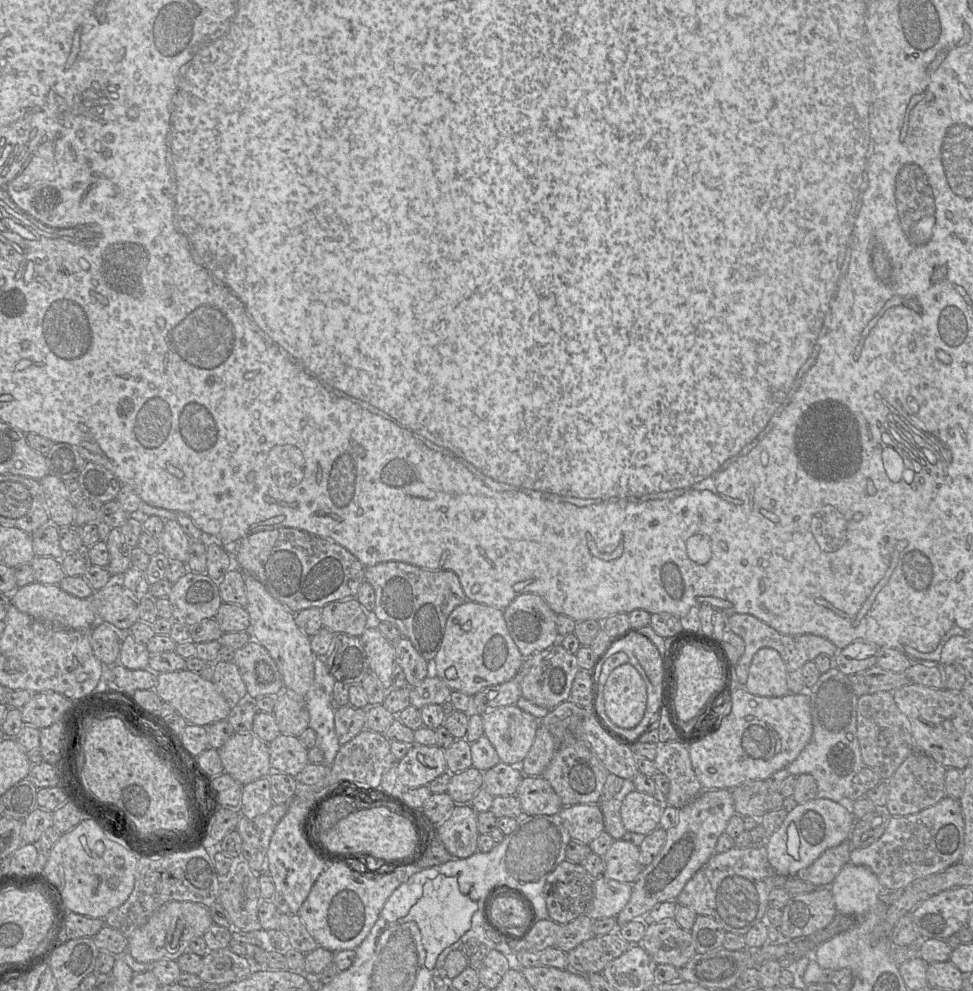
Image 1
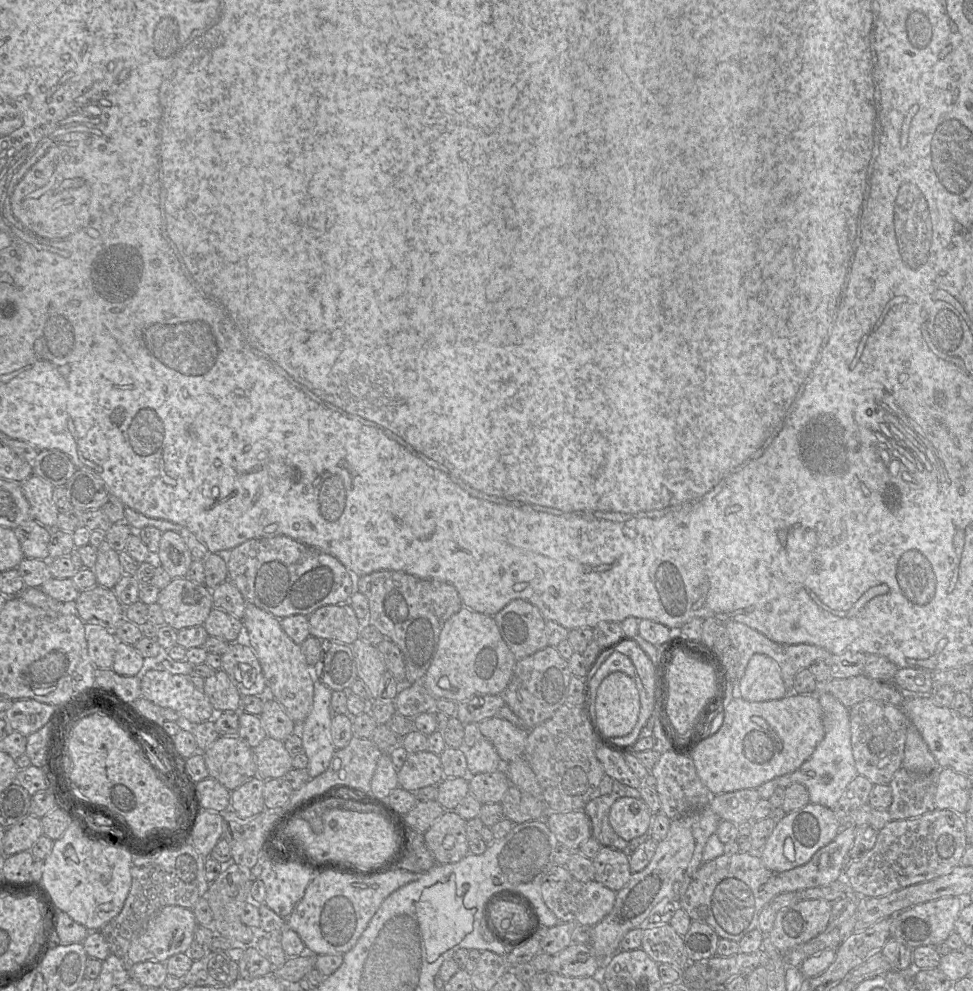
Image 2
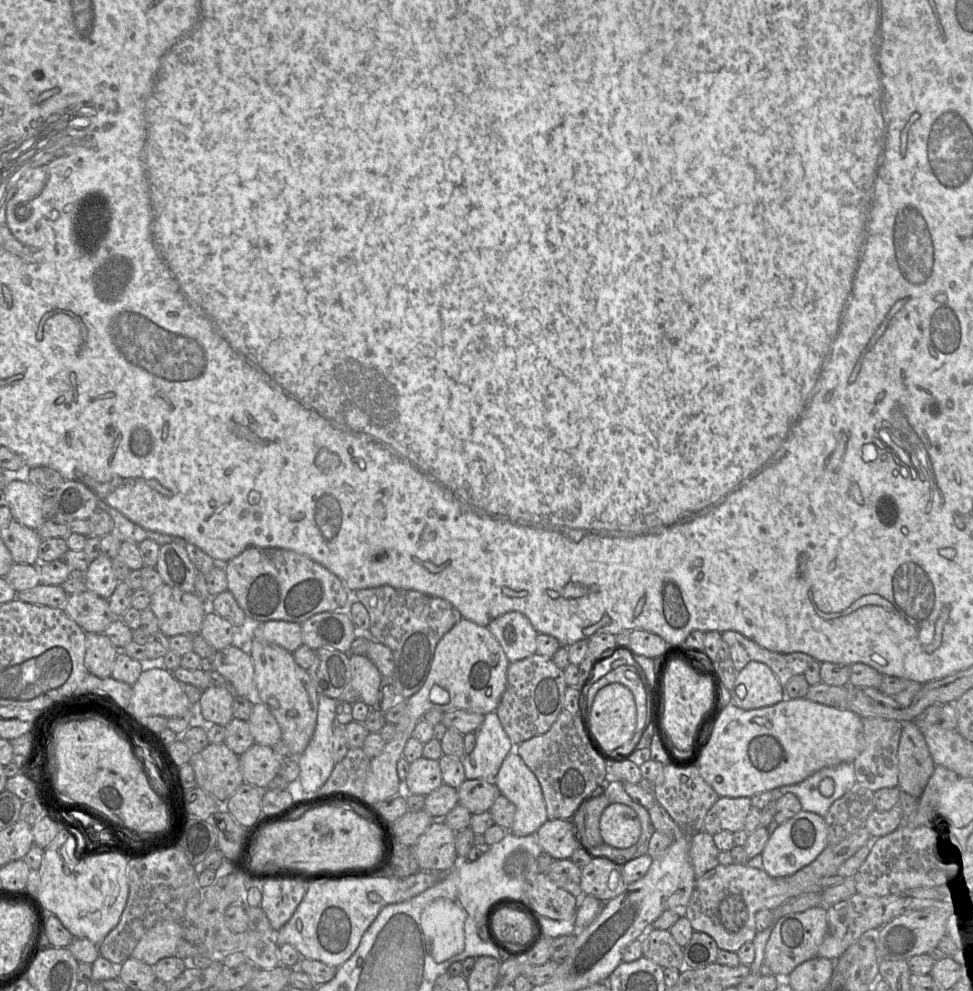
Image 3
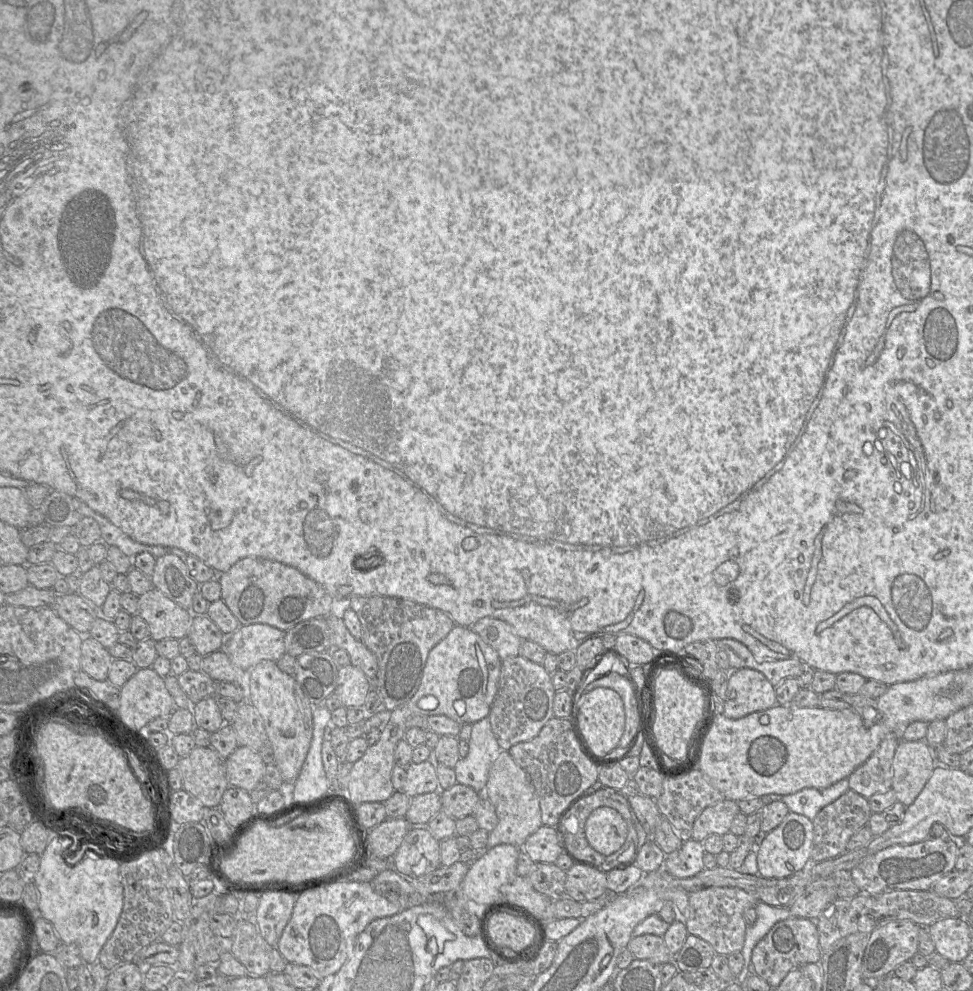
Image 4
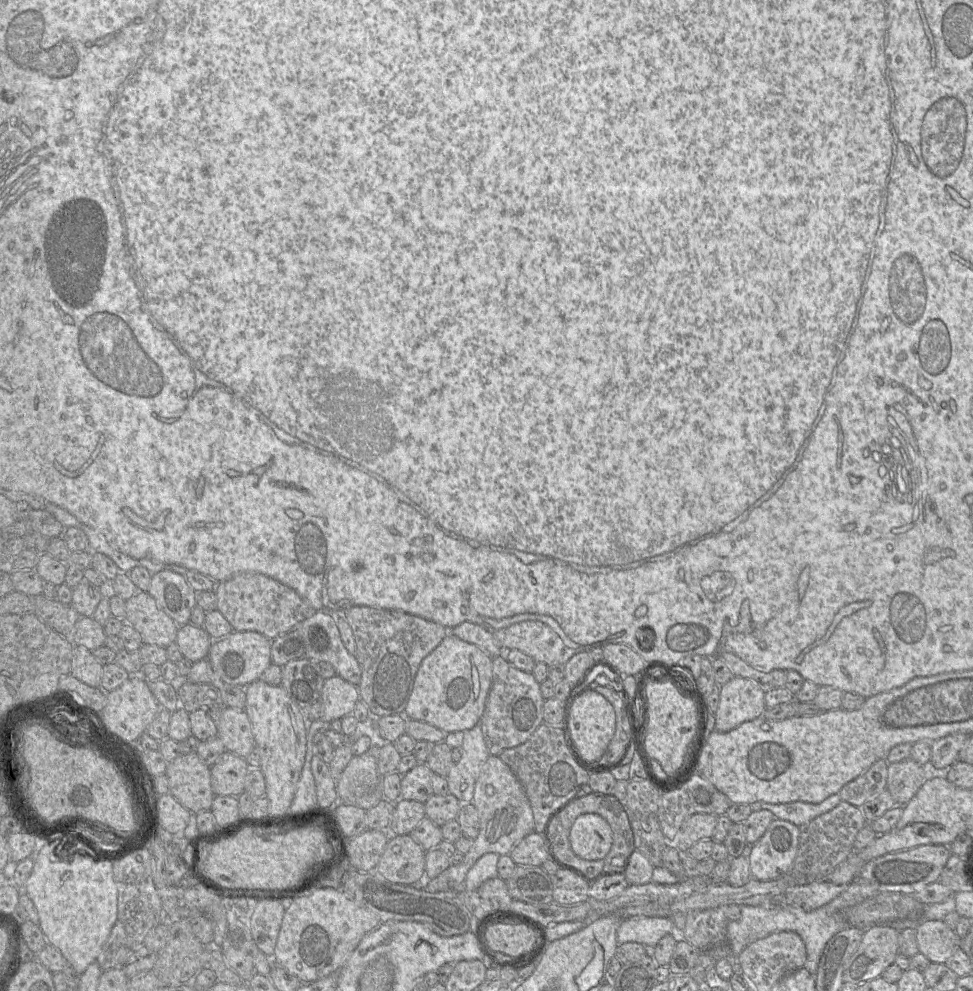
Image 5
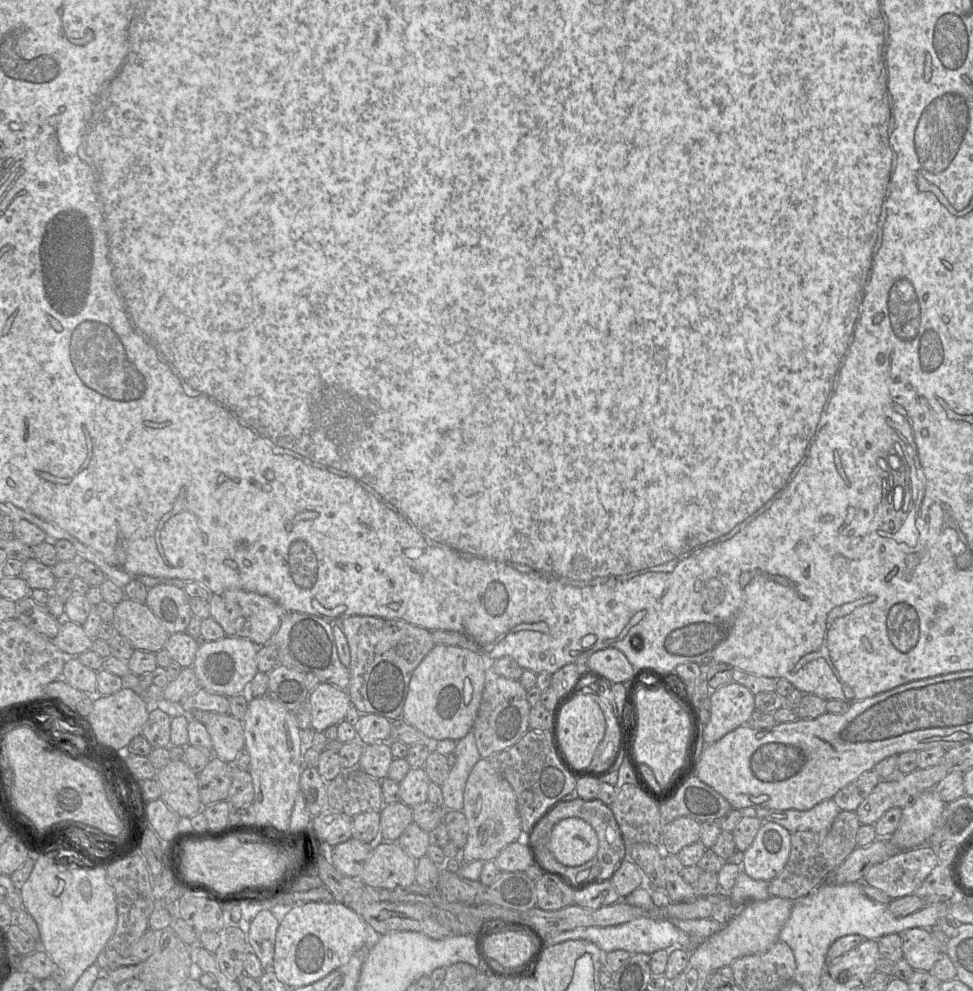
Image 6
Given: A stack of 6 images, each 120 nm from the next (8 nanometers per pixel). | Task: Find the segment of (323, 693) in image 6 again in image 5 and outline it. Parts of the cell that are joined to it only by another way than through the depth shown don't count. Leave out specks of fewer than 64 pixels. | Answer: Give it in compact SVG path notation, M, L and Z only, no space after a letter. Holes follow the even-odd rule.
M334 675L325 680L320 701L323 704L322 720L332 722L349 715L360 699L357 686Z

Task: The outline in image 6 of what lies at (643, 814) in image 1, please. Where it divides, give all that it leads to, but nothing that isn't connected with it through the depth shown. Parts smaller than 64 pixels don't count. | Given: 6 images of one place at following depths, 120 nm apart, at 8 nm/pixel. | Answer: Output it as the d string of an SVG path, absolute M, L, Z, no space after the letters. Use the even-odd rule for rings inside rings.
M571 817L559 821L551 830L549 849L564 866L580 866L597 856L598 837L590 824Z

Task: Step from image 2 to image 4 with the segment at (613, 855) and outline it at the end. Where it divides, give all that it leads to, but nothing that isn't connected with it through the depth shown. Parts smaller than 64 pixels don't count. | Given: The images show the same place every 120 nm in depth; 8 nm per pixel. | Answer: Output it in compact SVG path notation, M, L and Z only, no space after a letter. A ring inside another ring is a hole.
M578 863L566 871L566 896L576 901L591 901L607 893L607 873Z

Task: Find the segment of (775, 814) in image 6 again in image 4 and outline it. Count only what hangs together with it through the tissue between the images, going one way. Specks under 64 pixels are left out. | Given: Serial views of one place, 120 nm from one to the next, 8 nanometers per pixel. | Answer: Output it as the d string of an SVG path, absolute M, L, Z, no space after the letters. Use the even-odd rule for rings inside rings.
M848 778L842 779L825 789L804 788L794 794L769 794L761 797L765 805L774 801L783 801L791 812L801 814L811 821L828 804L834 802L849 790Z

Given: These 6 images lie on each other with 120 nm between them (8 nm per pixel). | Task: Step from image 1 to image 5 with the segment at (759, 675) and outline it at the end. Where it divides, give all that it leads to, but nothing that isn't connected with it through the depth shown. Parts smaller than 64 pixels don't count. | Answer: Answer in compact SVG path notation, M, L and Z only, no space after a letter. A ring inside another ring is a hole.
M738 676L722 685L715 714L715 731L729 732L762 716L767 708L765 693L752 680Z

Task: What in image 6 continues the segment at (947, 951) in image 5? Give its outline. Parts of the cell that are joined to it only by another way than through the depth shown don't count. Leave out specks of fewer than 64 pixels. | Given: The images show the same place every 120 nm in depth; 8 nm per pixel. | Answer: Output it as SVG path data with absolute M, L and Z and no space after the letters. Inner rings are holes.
M911 928L899 934L903 958L914 970L929 971L942 952L931 931L926 928Z

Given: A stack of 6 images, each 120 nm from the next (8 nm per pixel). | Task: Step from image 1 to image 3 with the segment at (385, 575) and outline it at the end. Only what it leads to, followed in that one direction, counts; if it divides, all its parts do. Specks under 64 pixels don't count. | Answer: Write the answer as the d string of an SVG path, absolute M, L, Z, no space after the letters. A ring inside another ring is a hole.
M383 585L355 591L359 602L366 608L369 619L369 636L390 648L394 658L394 670L389 679L399 699L407 699L423 685L433 660L433 655L441 638L461 619L459 610L449 601L416 590Z

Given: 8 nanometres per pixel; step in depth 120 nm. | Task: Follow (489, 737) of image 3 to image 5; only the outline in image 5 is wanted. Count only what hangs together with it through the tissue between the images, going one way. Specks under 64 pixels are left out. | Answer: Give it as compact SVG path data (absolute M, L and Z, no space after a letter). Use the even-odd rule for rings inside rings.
M481 726L464 731L462 757L447 775L449 793L461 803L471 803L479 773L490 756Z

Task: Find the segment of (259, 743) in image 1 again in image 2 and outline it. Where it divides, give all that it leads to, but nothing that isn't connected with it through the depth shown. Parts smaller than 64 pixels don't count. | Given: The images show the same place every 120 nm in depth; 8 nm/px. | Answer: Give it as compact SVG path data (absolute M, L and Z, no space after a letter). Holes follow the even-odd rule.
M220 736L203 752L209 777L233 791L256 776L253 749L239 736Z

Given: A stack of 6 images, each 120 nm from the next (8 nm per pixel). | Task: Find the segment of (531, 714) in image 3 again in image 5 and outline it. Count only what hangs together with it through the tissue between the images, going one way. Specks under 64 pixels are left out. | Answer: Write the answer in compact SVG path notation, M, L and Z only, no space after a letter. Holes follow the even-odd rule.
M504 653L492 658L492 684L484 712L478 723L481 726L490 755L499 756L507 748L526 742L543 723L545 699L532 673L517 669L505 658Z

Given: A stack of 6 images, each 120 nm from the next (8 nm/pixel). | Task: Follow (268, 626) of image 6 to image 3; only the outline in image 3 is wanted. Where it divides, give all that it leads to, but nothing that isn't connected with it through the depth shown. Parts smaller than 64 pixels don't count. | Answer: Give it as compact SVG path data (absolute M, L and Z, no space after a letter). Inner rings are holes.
M249 547L224 564L227 590L247 617L301 624L311 616L343 607L348 590L341 580L309 557L282 548Z

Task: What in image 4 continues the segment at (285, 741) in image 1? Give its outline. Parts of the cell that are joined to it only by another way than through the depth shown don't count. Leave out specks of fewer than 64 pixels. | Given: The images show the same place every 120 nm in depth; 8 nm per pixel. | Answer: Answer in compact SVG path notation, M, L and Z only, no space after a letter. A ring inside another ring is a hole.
M239 746L225 760L226 777L230 786L250 792L262 781L266 764L258 751Z

